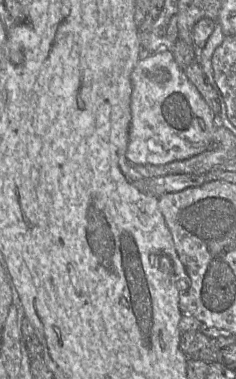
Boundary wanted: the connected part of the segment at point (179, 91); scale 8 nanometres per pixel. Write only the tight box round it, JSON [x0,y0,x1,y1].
[126,51,214,165]

